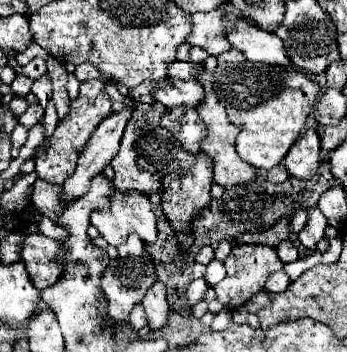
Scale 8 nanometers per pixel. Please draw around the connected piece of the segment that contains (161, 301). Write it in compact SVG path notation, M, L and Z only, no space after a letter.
M156 280L144 300L142 300L142 306L146 310L146 316L148 316L148 322L150 322L150 328L156 330L156 328L162 328L168 320L168 302L166 302L166 288L160 280Z

